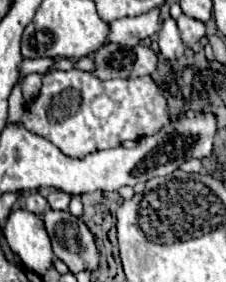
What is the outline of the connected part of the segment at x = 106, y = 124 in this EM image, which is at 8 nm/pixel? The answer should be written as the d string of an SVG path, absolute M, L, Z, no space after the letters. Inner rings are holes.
M55 71L45 75L35 101L25 107L21 125L51 141L65 155L81 159L89 153L119 147L123 141L137 141L157 133L169 123L167 99L151 77L99 81L87 71Z

